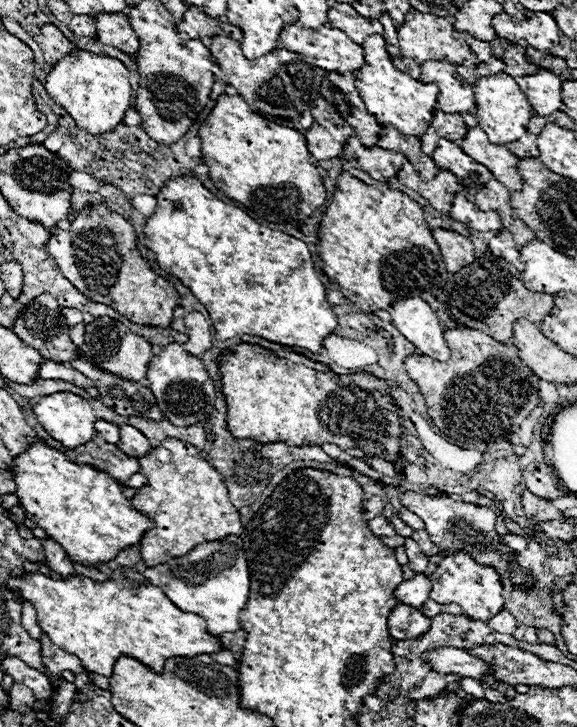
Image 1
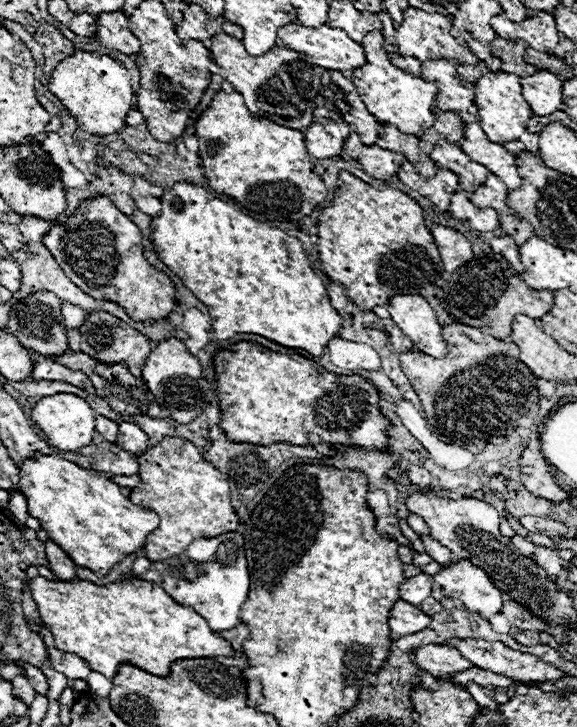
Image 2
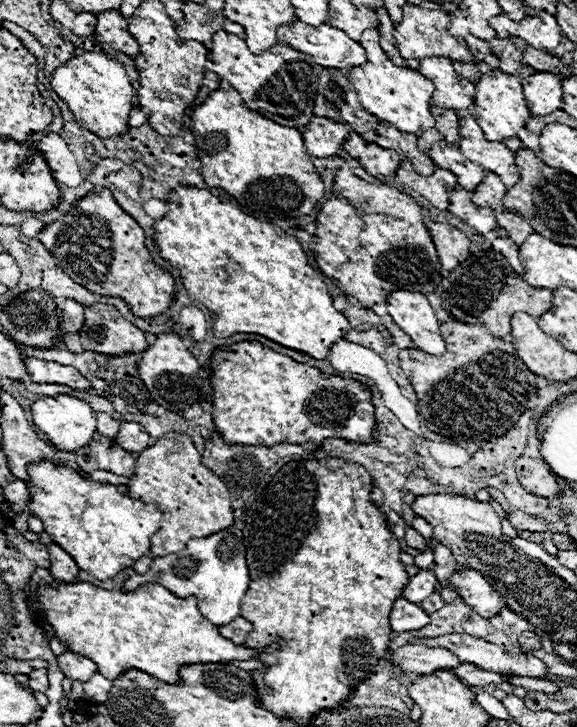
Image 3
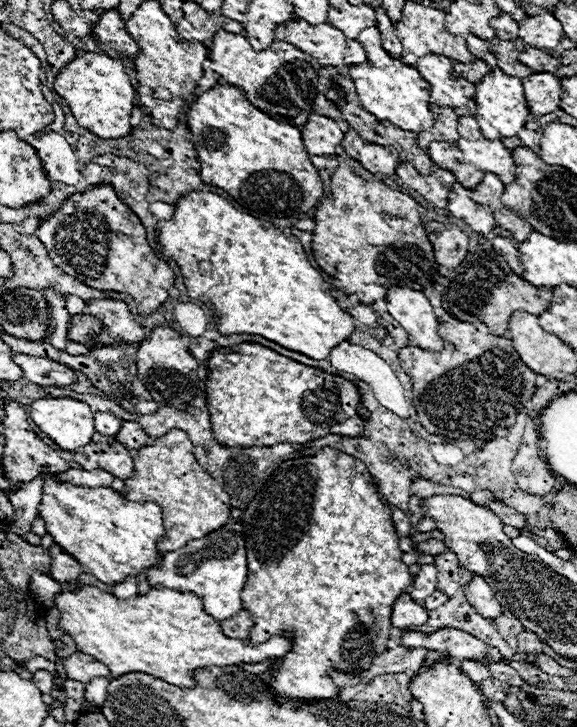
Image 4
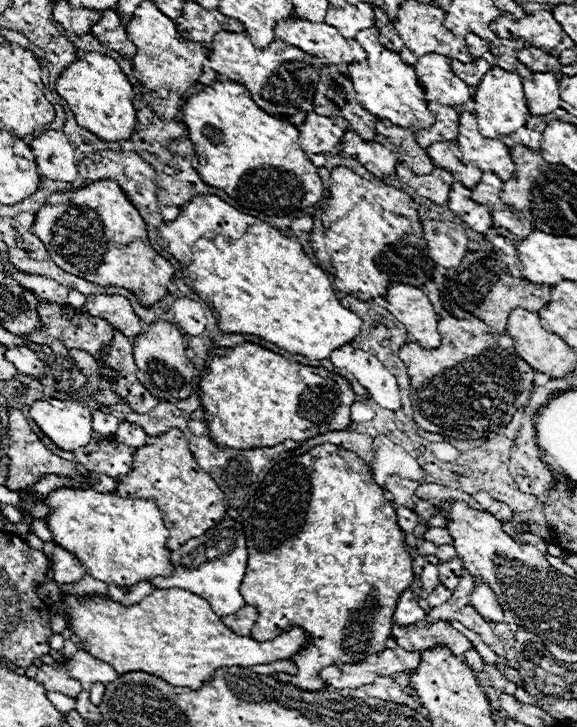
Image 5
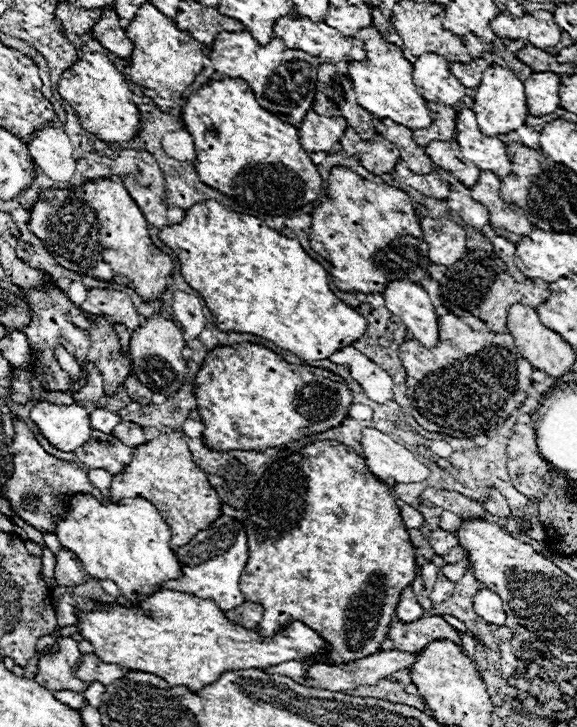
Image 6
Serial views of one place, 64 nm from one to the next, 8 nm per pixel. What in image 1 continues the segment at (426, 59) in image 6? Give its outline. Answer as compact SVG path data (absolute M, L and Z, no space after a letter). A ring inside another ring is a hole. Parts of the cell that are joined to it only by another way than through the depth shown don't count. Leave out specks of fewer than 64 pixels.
M428 60L422 64L422 82L436 84L440 88L436 108L450 114L462 114L462 112L476 112L474 92L472 86L462 82L456 76L456 66L448 62Z

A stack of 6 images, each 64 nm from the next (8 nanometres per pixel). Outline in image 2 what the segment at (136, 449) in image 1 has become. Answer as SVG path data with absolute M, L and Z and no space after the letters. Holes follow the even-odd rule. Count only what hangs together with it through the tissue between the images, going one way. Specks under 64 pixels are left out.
M130 422L120 424L116 444L120 448L126 448L126 452L134 452L134 454L144 454L150 446L148 436L136 424L130 424Z

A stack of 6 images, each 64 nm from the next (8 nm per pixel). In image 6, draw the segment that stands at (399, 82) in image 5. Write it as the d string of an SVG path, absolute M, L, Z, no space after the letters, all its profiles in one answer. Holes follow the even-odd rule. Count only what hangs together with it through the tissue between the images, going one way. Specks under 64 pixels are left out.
M374 26L362 28L354 38L360 40L362 48L366 50L366 60L358 64L348 64L348 76L354 84L358 104L370 114L374 114L376 118L390 118L392 122L406 126L410 130L428 128L432 122L430 110L426 108L426 100L416 92L414 78L412 78L414 68L402 56L400 48L384 42Z

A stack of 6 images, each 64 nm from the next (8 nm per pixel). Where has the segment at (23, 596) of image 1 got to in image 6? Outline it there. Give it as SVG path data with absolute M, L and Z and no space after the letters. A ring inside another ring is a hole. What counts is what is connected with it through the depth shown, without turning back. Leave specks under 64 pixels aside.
M158 590L132 608L104 604L94 612L78 612L76 626L80 636L94 646L94 654L104 662L156 674L170 686L186 686L192 692L216 682L226 670L268 668L288 660L302 660L326 648L326 642L302 622L292 622L272 638L260 638L256 630L228 622L212 600L176 590Z

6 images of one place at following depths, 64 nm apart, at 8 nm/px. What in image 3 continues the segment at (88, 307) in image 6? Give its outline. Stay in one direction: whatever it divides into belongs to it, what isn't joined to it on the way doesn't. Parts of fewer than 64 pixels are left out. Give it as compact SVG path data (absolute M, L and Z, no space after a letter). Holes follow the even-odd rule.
M96 304L86 308L86 326L92 330L80 330L80 332L88 332L90 336L82 336L82 348L88 352L98 352L104 356L122 356L122 354L138 354L142 356L148 348L146 336L142 330L138 330L134 324L130 324L126 318L120 316L120 312L112 306L106 304Z

